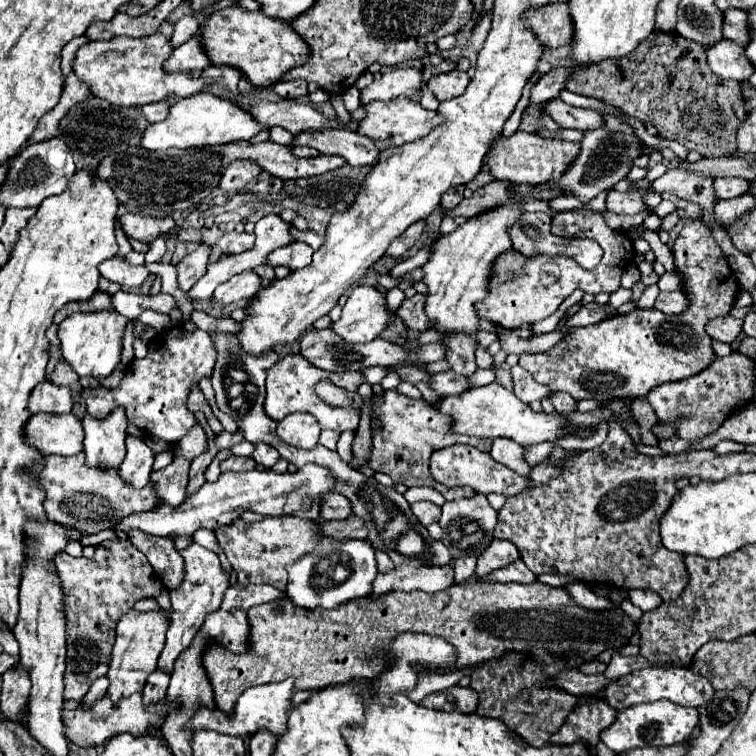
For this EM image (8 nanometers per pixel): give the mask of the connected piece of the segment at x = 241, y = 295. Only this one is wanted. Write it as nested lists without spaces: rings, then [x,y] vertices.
[[[246,271],[218,285],[218,289],[214,291],[214,301],[220,305],[230,305],[242,299],[250,299],[258,291],[260,291],[260,277],[254,271]]]

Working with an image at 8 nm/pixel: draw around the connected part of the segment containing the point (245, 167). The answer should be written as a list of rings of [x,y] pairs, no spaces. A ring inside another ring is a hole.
[[[232,161],[220,179],[220,187],[224,193],[244,191],[246,185],[260,175],[260,171],[262,169],[254,161]]]

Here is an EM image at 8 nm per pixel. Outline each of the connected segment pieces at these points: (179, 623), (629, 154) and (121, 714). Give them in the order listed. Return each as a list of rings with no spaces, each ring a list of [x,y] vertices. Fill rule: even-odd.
[[[192,543],[190,547],[182,549],[180,555],[184,557],[184,569],[186,569],[186,577],[182,581],[182,585],[174,591],[170,591],[170,599],[172,599],[172,621],[170,621],[170,629],[166,633],[166,645],[164,651],[158,659],[158,667],[166,669],[166,673],[172,673],[174,669],[174,661],[178,659],[178,655],[190,647],[194,635],[200,631],[204,617],[212,611],[216,611],[222,603],[224,591],[228,589],[228,575],[222,571],[218,555],[208,551],[206,547]]]
[[[620,111],[620,115],[600,113],[604,125],[598,129],[586,129],[580,141],[580,153],[574,159],[574,165],[566,169],[560,181],[546,181],[550,189],[564,189],[564,195],[576,197],[582,205],[588,205],[598,193],[612,189],[620,179],[626,179],[634,159],[642,155],[642,139],[634,133],[634,127],[628,123],[630,115]]]
[[[134,693],[130,697],[126,697],[124,701],[120,701],[118,705],[114,705],[108,695],[100,701],[96,701],[96,705],[92,709],[74,709],[74,711],[64,711],[62,713],[62,719],[64,719],[64,725],[66,725],[66,737],[72,739],[74,743],[82,745],[82,747],[96,747],[96,745],[104,745],[110,737],[118,735],[118,733],[132,733],[132,735],[148,735],[148,727],[150,725],[162,725],[162,721],[166,719],[168,715],[168,709],[170,705],[164,701],[164,703],[158,703],[158,705],[144,705],[142,703],[142,695],[140,693]]]

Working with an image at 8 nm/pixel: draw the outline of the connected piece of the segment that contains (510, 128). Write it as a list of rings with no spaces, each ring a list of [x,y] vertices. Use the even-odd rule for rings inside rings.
[[[536,73],[536,75],[534,75],[534,77],[530,79],[530,81],[528,81],[528,85],[524,87],[523,92],[522,92],[522,97],[518,101],[512,115],[504,124],[503,131],[502,131],[502,134],[504,136],[510,137],[518,130],[519,125],[520,125],[521,115],[524,109],[526,109],[528,105],[528,89],[530,89],[530,83],[532,83],[534,79],[538,79],[538,77],[540,77],[540,75]]]

